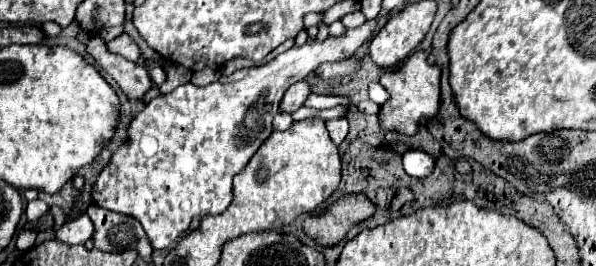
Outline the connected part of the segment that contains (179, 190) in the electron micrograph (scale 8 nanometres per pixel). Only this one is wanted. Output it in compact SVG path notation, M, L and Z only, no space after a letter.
M366 20L364 26L356 30L346 30L340 38L328 38L324 42L306 42L304 46L278 54L266 64L238 70L230 76L222 76L204 88L192 82L178 86L170 94L160 94L152 98L146 108L128 126L128 144L122 144L108 166L100 172L92 188L92 204L128 214L136 218L150 238L154 250L164 250L182 236L192 218L204 218L208 214L222 214L232 202L232 178L248 164L254 152L272 134L272 120L278 114L280 100L284 92L298 80L312 74L322 62L338 62L350 58L358 46L362 46L376 32L376 20Z

